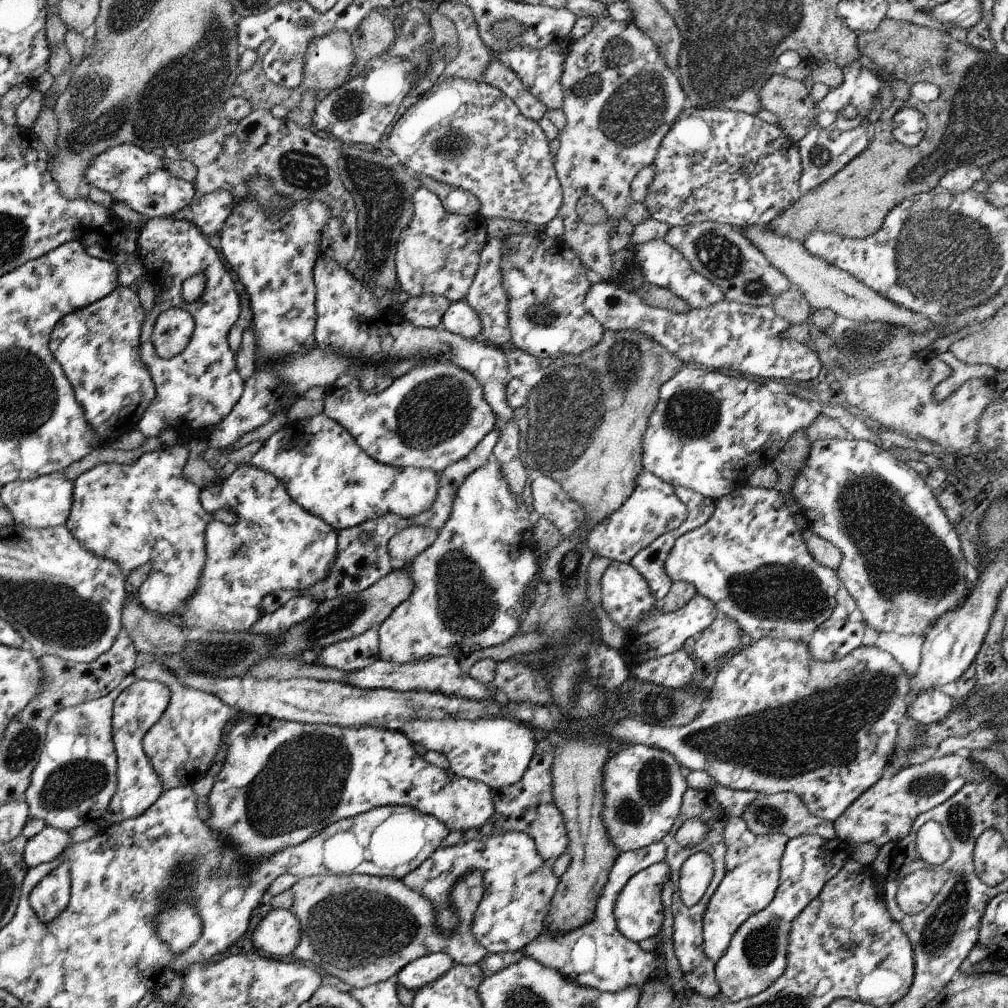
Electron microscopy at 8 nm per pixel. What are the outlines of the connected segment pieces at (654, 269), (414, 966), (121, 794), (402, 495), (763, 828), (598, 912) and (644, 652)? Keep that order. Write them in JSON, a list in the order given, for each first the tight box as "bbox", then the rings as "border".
[{"bbox":[634,239,726,308],"border":[[[652,239],[640,243],[636,246],[634,252],[636,252],[634,257],[642,267],[641,271],[646,282],[671,290],[676,296],[687,302],[688,308],[706,308],[726,299],[723,290],[719,286],[697,273],[688,262],[688,259],[663,239]]]},{"bbox":[396,954,455,994],"border":[[[427,954],[401,968],[396,974],[397,982],[414,994],[447,973],[455,964],[455,960],[449,954]]]},{"bbox":[96,679,169,828],"border":[[[140,679],[120,693],[115,702],[115,743],[119,754],[117,792],[109,805],[109,810],[96,822],[101,828],[108,824],[142,817],[163,794],[163,782],[156,772],[152,760],[143,751],[143,738],[161,717],[169,701],[169,688],[160,681]]]},{"bbox":[250,412,440,532],"border":[[[324,412],[305,422],[288,421],[263,441],[250,464],[275,474],[304,510],[324,519],[337,532],[390,513],[403,519],[418,516],[431,509],[439,489],[440,473],[378,462]]]},{"bbox":[742,791,837,839],"border":[[[788,791],[771,795],[760,794],[745,808],[742,818],[746,821],[747,827],[757,835],[784,833],[790,839],[802,835],[820,835],[825,839],[837,836],[832,821],[814,816],[797,794]]]},{"bbox":[522,841,672,993],"border":[[[658,841],[657,843],[652,843],[651,845],[645,846],[641,849],[626,851],[623,853],[620,853],[616,860],[614,861],[614,864],[612,865],[608,880],[606,881],[606,884],[602,887],[602,890],[600,891],[596,906],[595,906],[595,913],[593,914],[593,917],[588,921],[585,922],[582,926],[576,927],[575,929],[572,929],[570,932],[564,932],[560,931],[559,933],[551,933],[550,931],[542,931],[532,942],[529,942],[522,950],[523,954],[526,957],[533,958],[536,962],[539,962],[541,965],[547,966],[548,968],[553,968],[554,970],[557,970],[558,972],[561,972],[569,981],[574,981],[578,985],[582,985],[583,987],[588,987],[589,989],[596,989],[597,991],[600,991],[601,993],[618,993],[622,989],[627,989],[628,987],[640,987],[640,990],[642,990],[642,986],[650,979],[654,979],[657,977],[658,979],[663,978],[663,982],[666,983],[668,980],[668,984],[670,984],[670,988],[672,988],[671,982],[669,980],[668,973],[666,972],[666,965],[664,964],[664,956],[660,958],[660,956],[656,956],[654,952],[646,952],[642,950],[640,945],[638,943],[635,943],[634,941],[629,941],[619,930],[617,927],[617,922],[614,916],[614,907],[616,899],[618,898],[618,895],[620,892],[622,892],[622,889],[624,888],[624,885],[628,882],[629,878],[632,878],[637,872],[640,872],[641,870],[644,870],[645,868],[648,868],[649,866],[652,866],[653,864],[656,864],[657,862],[662,862],[665,860],[666,856],[666,847],[665,844],[662,841]]]},{"bbox":[619,594,718,670],"border":[[[697,594],[688,604],[675,611],[665,611],[662,605],[653,608],[636,623],[635,629],[624,632],[623,643],[619,650],[628,670],[637,667],[648,659],[666,656],[683,648],[683,642],[706,630],[718,616],[716,605],[708,598]]]}]

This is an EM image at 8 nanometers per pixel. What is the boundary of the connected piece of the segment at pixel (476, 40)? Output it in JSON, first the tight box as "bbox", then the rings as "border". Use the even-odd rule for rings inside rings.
{"bbox":[436,3,492,83],"border":[[[442,3],[436,8],[446,18],[453,20],[459,34],[459,55],[446,65],[436,83],[448,79],[474,79],[483,82],[483,72],[490,62],[492,52],[482,42],[469,6]]]}

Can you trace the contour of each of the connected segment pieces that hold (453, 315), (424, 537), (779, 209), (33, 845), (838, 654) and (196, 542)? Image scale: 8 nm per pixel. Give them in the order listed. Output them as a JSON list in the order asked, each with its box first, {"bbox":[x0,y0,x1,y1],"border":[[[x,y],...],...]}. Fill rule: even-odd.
[{"bbox":[442,298,483,339],"border":[[[465,298],[451,303],[444,313],[442,326],[447,331],[469,339],[474,339],[483,329],[478,313],[466,302]]]},{"bbox":[387,525,438,568],"border":[[[413,525],[395,534],[387,544],[394,568],[402,567],[428,548],[438,535],[438,531],[429,527]]]},{"bbox":[642,105,803,230],"border":[[[687,105],[685,109],[682,109],[682,112],[678,114],[676,120],[672,123],[671,129],[660,143],[652,166],[655,170],[655,175],[652,182],[648,185],[648,190],[642,204],[648,209],[651,218],[664,222],[664,224],[670,224],[673,227],[685,227],[690,223],[696,222],[716,221],[718,223],[729,224],[741,230],[756,226],[762,228],[762,226],[766,226],[771,220],[779,217],[784,210],[800,200],[802,196],[799,180],[803,166],[797,143],[792,142],[776,123],[770,124],[760,119],[757,114],[748,114],[742,111],[725,109],[720,106],[700,108]]]},{"bbox":[23,825,75,868],"border":[[[46,825],[42,831],[29,839],[23,859],[29,868],[49,863],[60,857],[75,844],[68,831]]]},{"bbox":[807,620,864,663],"border":[[[826,620],[812,634],[807,647],[814,660],[823,663],[842,660],[862,644],[864,622]]]},{"bbox":[65,442,208,618],"border":[[[182,442],[164,446],[164,450],[144,453],[132,464],[100,463],[74,481],[74,505],[65,525],[86,550],[98,557],[112,559],[124,574],[136,570],[140,564],[153,562],[148,579],[140,586],[141,605],[150,612],[170,618],[182,615],[189,599],[201,584],[207,552],[205,547],[208,518],[203,509],[199,487],[182,474],[189,460],[189,448]]]}]

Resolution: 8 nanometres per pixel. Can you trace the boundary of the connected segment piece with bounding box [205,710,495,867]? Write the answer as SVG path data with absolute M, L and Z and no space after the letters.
M234 711L229 718L230 730L226 734L225 747L226 758L222 769L216 775L214 786L210 791L209 809L210 817L205 821L211 828L213 833L218 837L223 837L230 847L239 855L240 859L248 867L255 867L264 859L269 859L275 853L280 853L285 847L291 847L302 844L308 838L320 833L338 821L356 817L359 814L367 813L369 810L376 807L386 805L406 805L412 808L417 808L420 812L436 817L440 822L443 822L448 832L467 831L471 828L482 828L490 816L492 816L493 791L487 784L480 781L475 781L466 777L458 776L449 768L443 769L439 766L426 762L423 756L420 756L414 751L414 743L402 732L394 727L375 727L372 725L358 725L355 727L319 724L316 723L297 723L296 721L283 721L266 715L256 715L250 713L240 713Z

